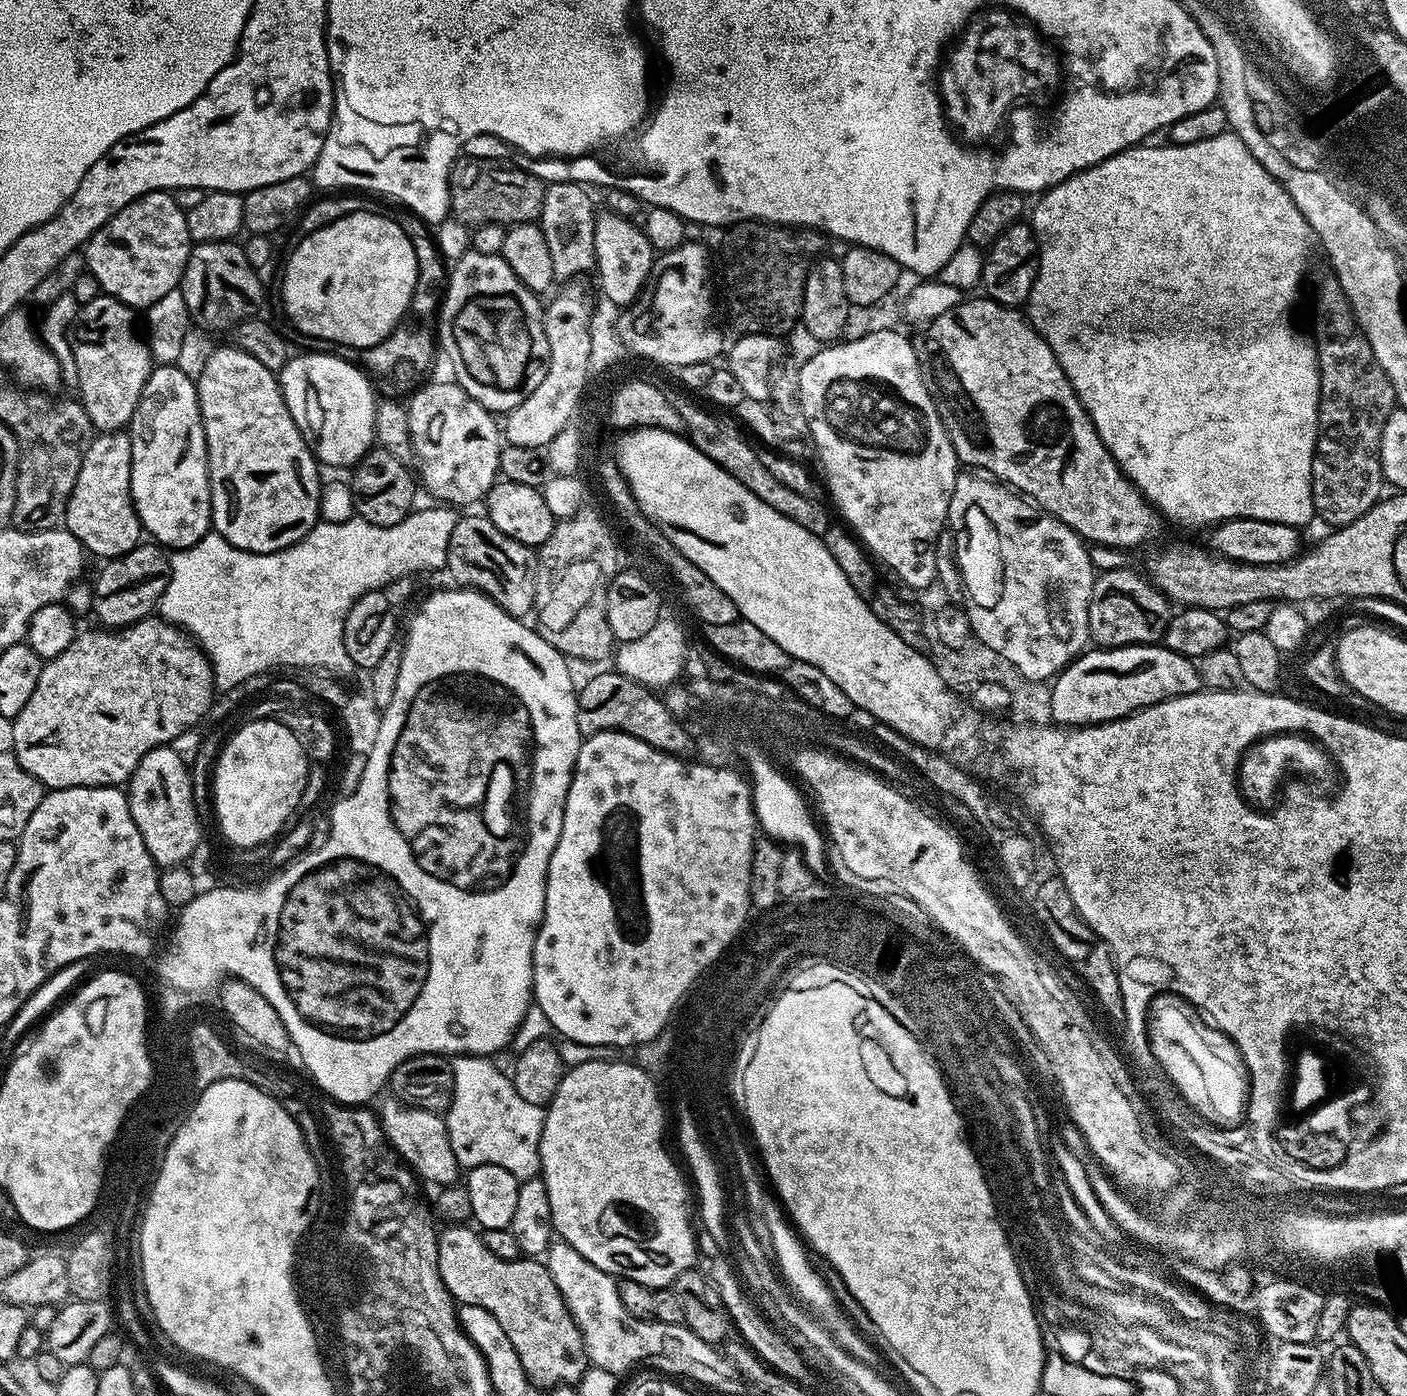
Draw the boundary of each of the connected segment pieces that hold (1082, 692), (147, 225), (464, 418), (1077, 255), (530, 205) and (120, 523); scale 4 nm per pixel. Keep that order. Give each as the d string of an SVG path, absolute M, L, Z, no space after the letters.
M1163 643L1154 644L1131 644L1130 646L1122 646L1121 648L1102 648L1093 647L1091 650L1085 651L1076 657L1059 676L1051 681L1052 693L1050 694L1050 710L1052 711L1052 720L1060 726L1087 726L1089 724L1109 724L1111 720L1121 720L1124 716L1132 716L1136 712L1140 712L1144 708L1149 708L1155 704L1160 704L1164 700L1173 700L1176 696L1189 696L1195 692L1201 691L1200 669L1197 661L1191 656L1183 656L1174 650L1164 647Z
M171 191L147 192L139 196L130 206L118 210L84 245L82 251L87 264L87 271L98 278L101 293L121 300L133 310L147 310L158 298L170 294L170 290L179 288L188 255L192 253L194 241L188 229L186 213L178 206Z
M431 382L425 383L423 386L417 387L415 391L411 393L412 401L407 401L406 407L408 410L408 425L410 426L410 438L412 439L412 454L415 463L420 463L420 476L418 472L418 480L424 488L432 496L437 496L437 501L443 502L448 506L461 506L460 504L472 504L475 500L483 501L493 484L498 479L498 473L500 471L500 449L502 447L502 428L498 423L497 417L493 413L489 412L487 408L484 408L474 398L470 398L470 394L466 394L466 390L461 388L459 384L455 382L449 382L449 384L431 384Z
M1226 131L1218 138L1206 138L1206 142L1194 142L1193 144L1165 143L1165 148L1148 148L1149 146L1137 146L1127 148L1124 152L1114 154L1094 166L1074 174L1062 181L1058 186L1049 188L1047 192L1039 197L1036 209L1032 212L1030 225L1036 233L1039 244L1039 264L1037 266L1036 281L1026 301L1026 319L1032 329L1054 350L1070 386L1078 394L1086 414L1094 422L1098 430L1098 438L1110 450L1112 457L1116 459L1117 466L1124 471L1133 486L1140 489L1143 496L1149 500L1160 513L1165 521L1173 520L1176 524L1185 524L1188 528L1204 528L1224 523L1226 520L1237 520L1238 518L1254 518L1266 522L1278 522L1289 524L1295 528L1310 522L1312 516L1316 515L1316 507L1312 501L1312 460L1316 457L1316 436L1320 433L1320 360L1316 356L1316 345L1311 339L1308 340L1292 325L1292 307L1296 304L1296 272L1304 268L1304 259L1308 256L1308 247L1314 244L1312 227L1302 218L1298 206L1294 206L1294 198L1284 189L1279 180L1273 178L1254 158L1254 154L1233 132Z
M465 155L457 159L448 175L448 207L455 219L469 226L531 224L539 221L545 187L545 181L523 168Z
M127 431L93 435L82 458L82 470L78 470L78 482L74 482L70 502L64 511L63 527L78 538L85 553L92 555L93 552L104 562L134 550L142 540L140 519L130 490L131 469L132 438Z

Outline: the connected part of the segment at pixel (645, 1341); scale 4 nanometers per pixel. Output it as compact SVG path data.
M563 1242L553 1243L546 1253L546 1263L550 1278L554 1278L554 1286L558 1286L578 1330L584 1336L591 1367L623 1374L643 1360L658 1358L661 1352L664 1354L660 1360L664 1362L668 1357L676 1356L676 1352L684 1352L688 1360L696 1360L696 1364L704 1364L704 1368L712 1368L712 1372L720 1372L720 1376L732 1376L737 1368L733 1361L728 1361L720 1353L721 1349L717 1345L707 1344L684 1323L657 1324L655 1319L639 1320L626 1314L622 1298L618 1298L617 1277L598 1270L598 1266L582 1258L574 1246Z

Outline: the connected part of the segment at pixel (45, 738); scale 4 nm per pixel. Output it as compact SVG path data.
M159 615L147 616L145 620L134 622L128 628L96 631L100 632L81 631L76 639L70 642L66 650L63 650L57 657L49 659L41 667L38 674L38 686L34 686L34 694L30 694L30 702L26 702L26 706L22 706L20 713L11 721L11 751L16 753L22 770L34 774L34 778L38 778L38 782L48 790L123 785L134 774L138 762L146 753L155 748L171 745L183 732L195 729L196 723L207 714L208 707L212 704L212 695L217 695L218 692L208 655L200 649L200 645L183 628L177 628L176 625Z

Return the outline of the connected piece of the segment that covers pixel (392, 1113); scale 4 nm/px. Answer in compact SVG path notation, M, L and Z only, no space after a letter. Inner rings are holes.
M388 1098L378 1115L394 1152L423 1180L423 1178L443 1186L455 1183L460 1173L460 1165L452 1150L452 1144L447 1133L446 1121L439 1114L415 1106L407 1106L395 1098Z

